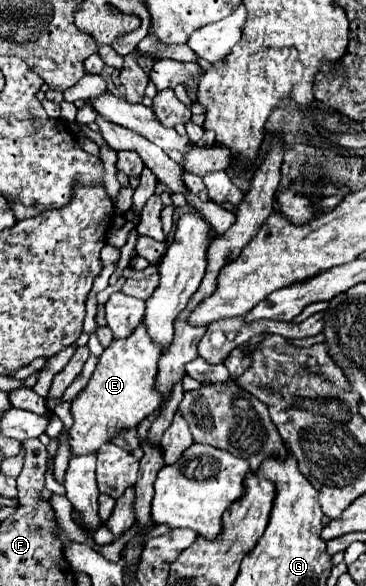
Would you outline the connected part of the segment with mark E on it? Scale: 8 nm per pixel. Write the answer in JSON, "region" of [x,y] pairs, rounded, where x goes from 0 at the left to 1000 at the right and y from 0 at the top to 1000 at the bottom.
{"region":[[[377,556],[344,580],[311,580],[284,597],[246,652],[197,686],[202,724],[186,737],[191,778],[262,775],[279,758],[306,754],[306,747],[339,734],[372,730],[399,710],[437,696],[437,672],[421,666],[437,604],[437,594],[404,577],[393,556]]]}

